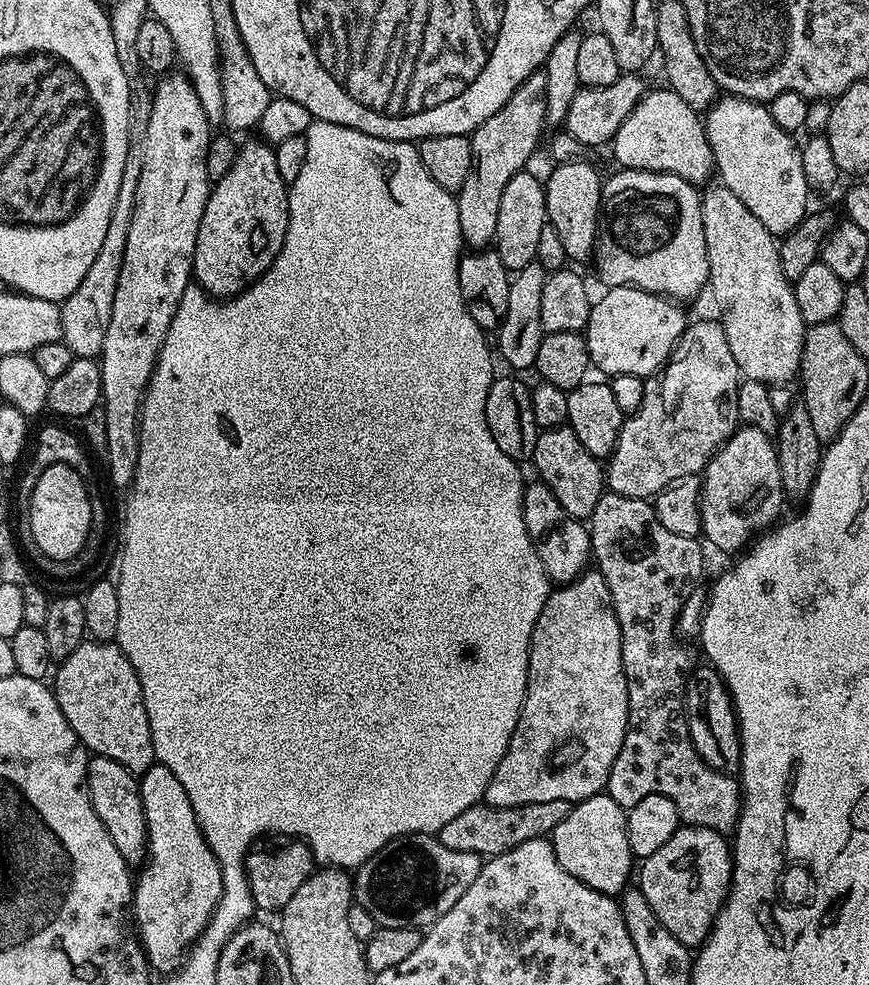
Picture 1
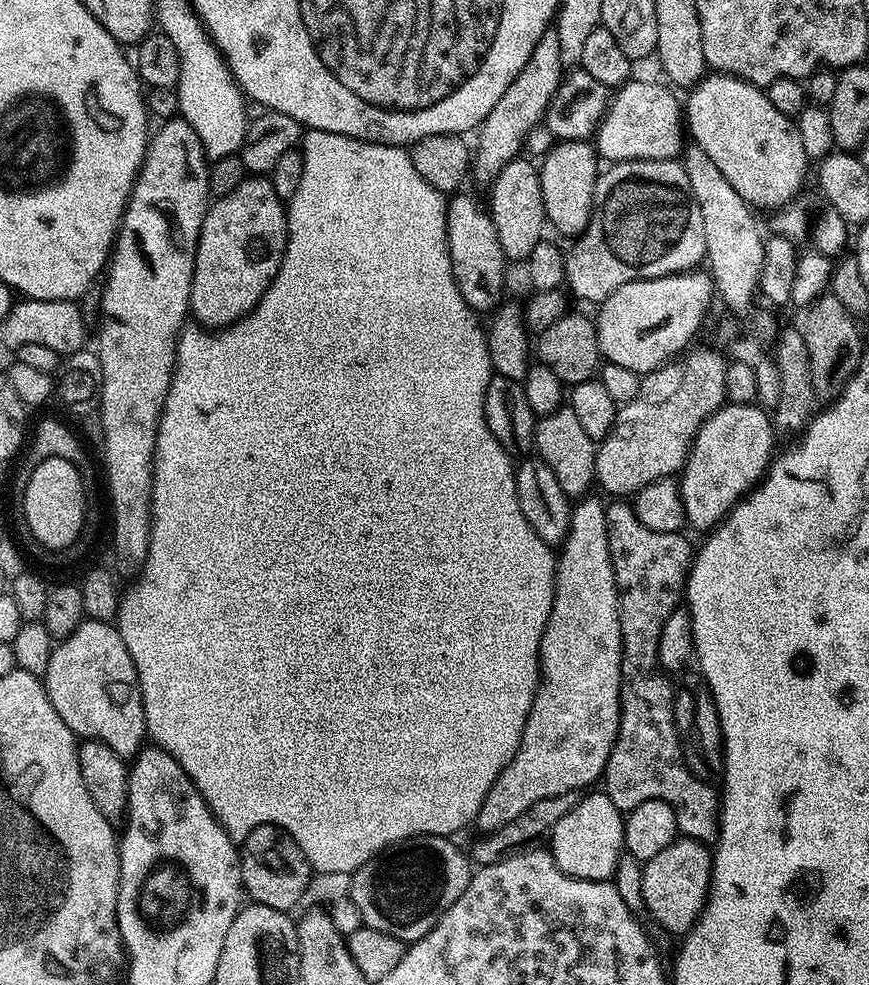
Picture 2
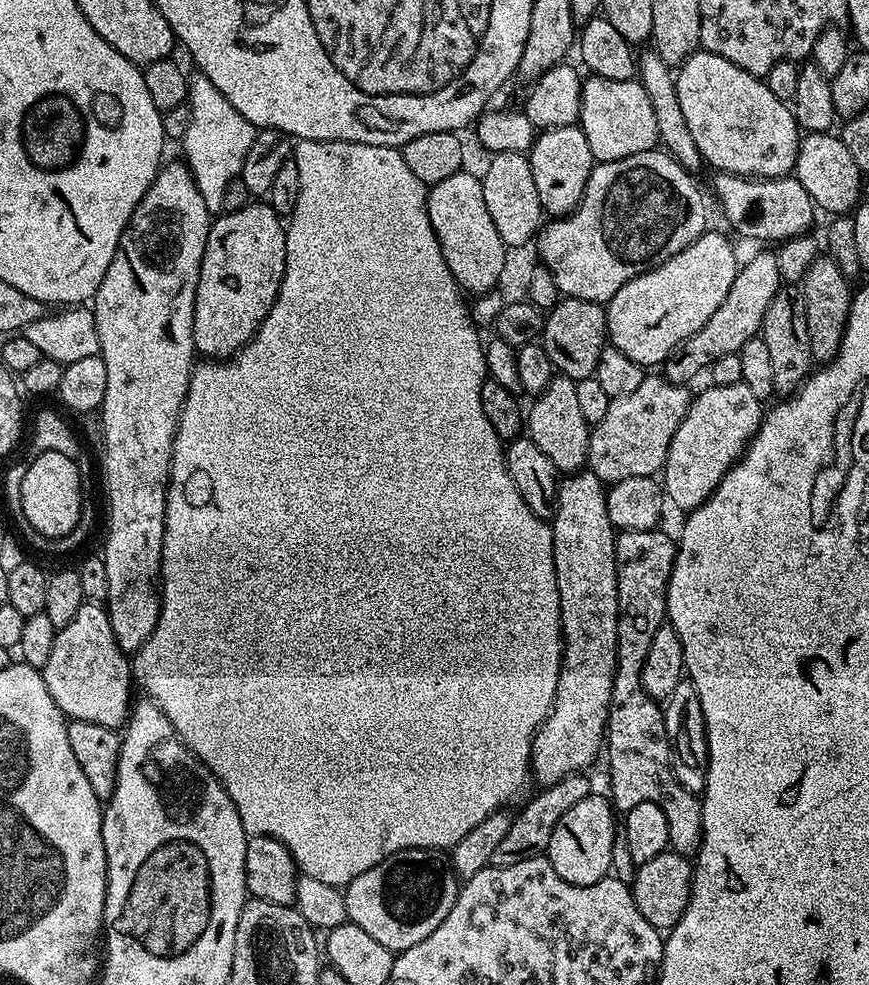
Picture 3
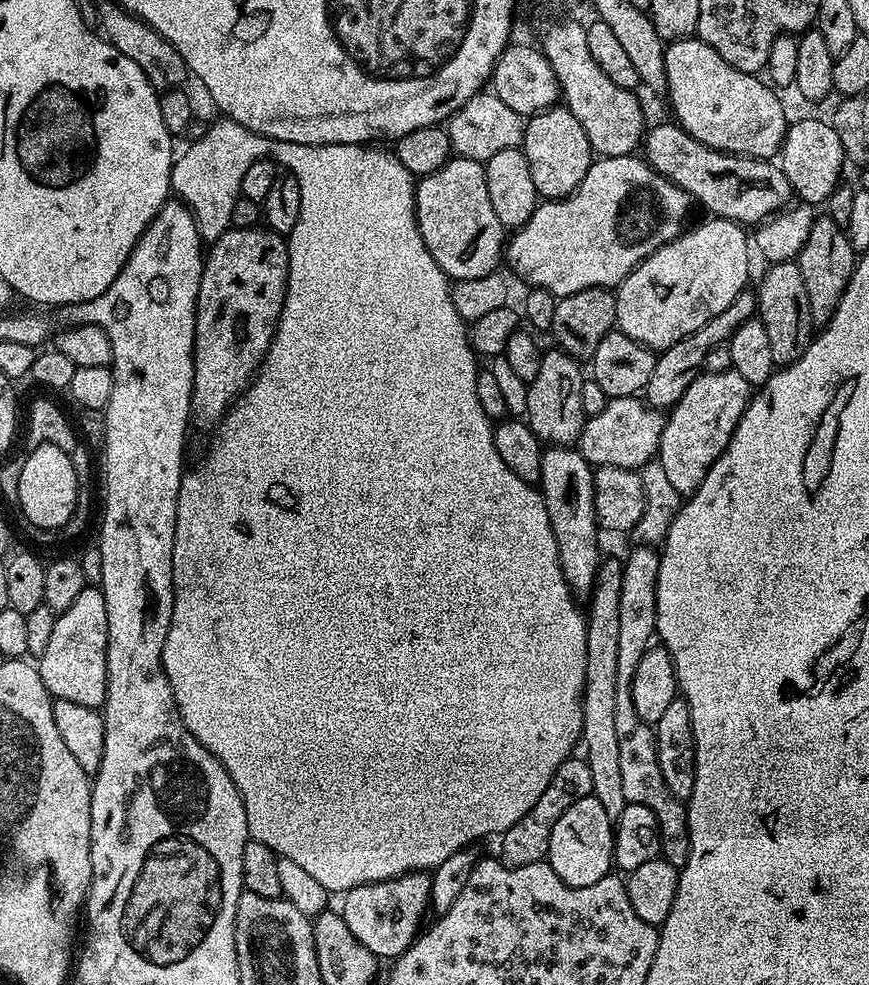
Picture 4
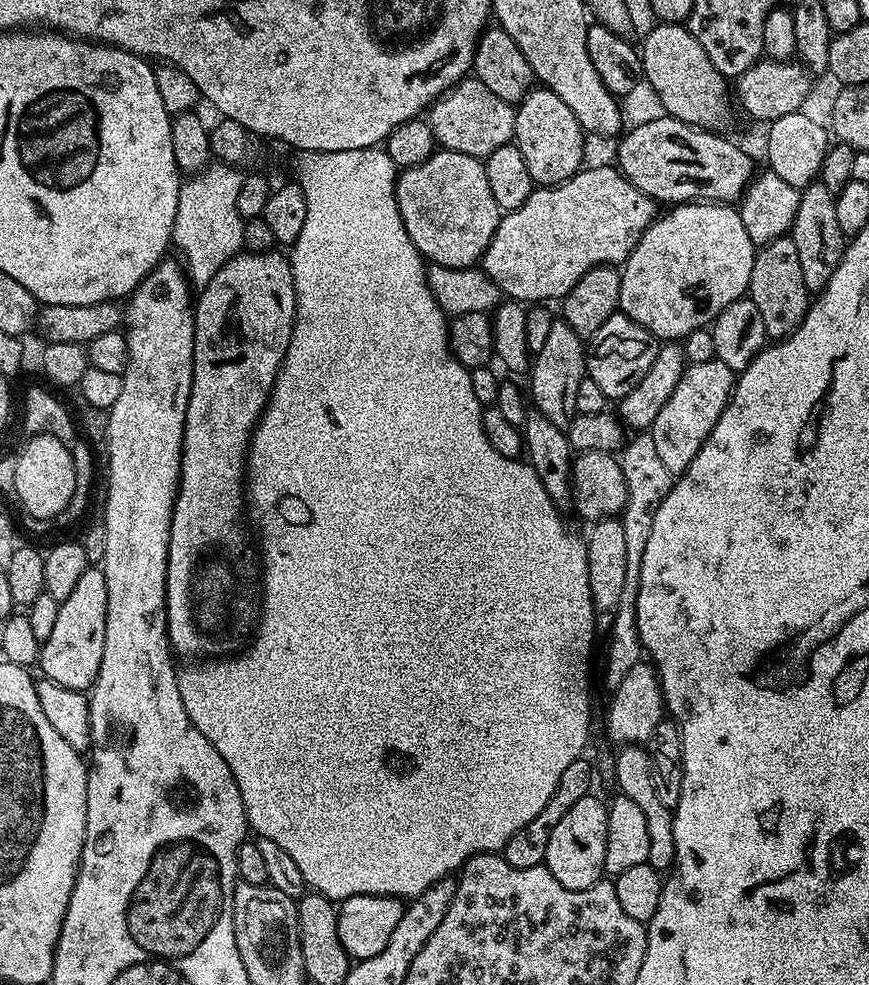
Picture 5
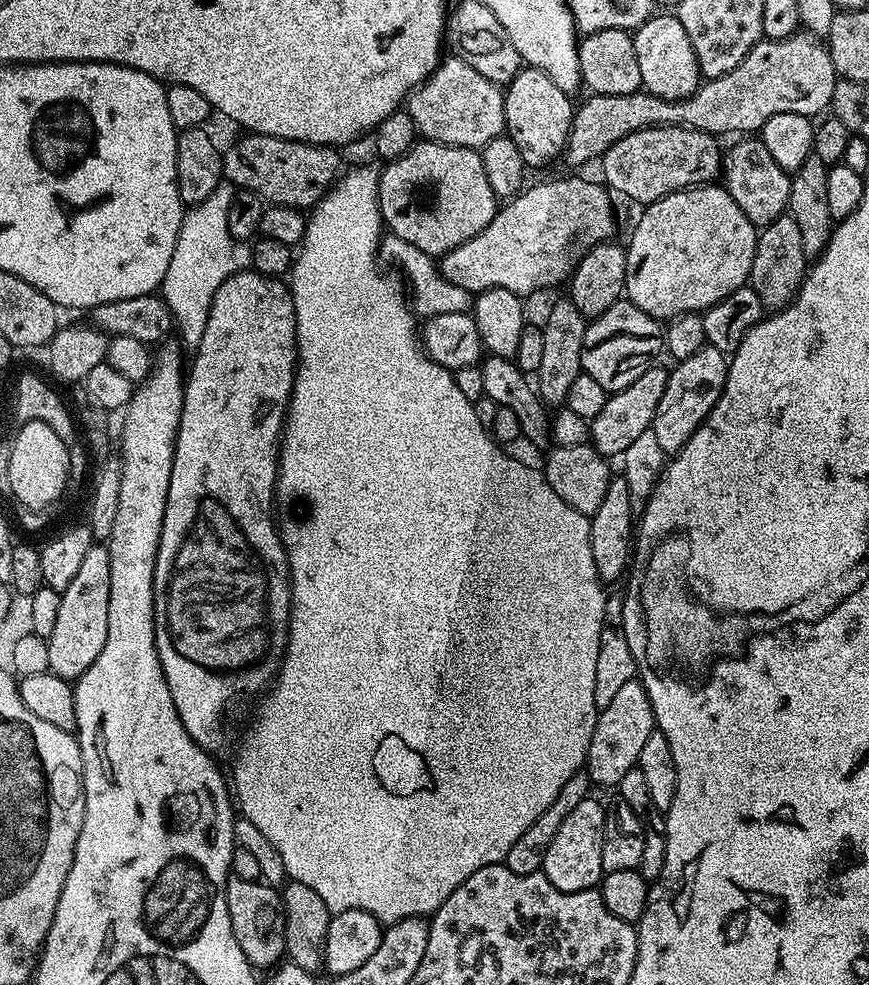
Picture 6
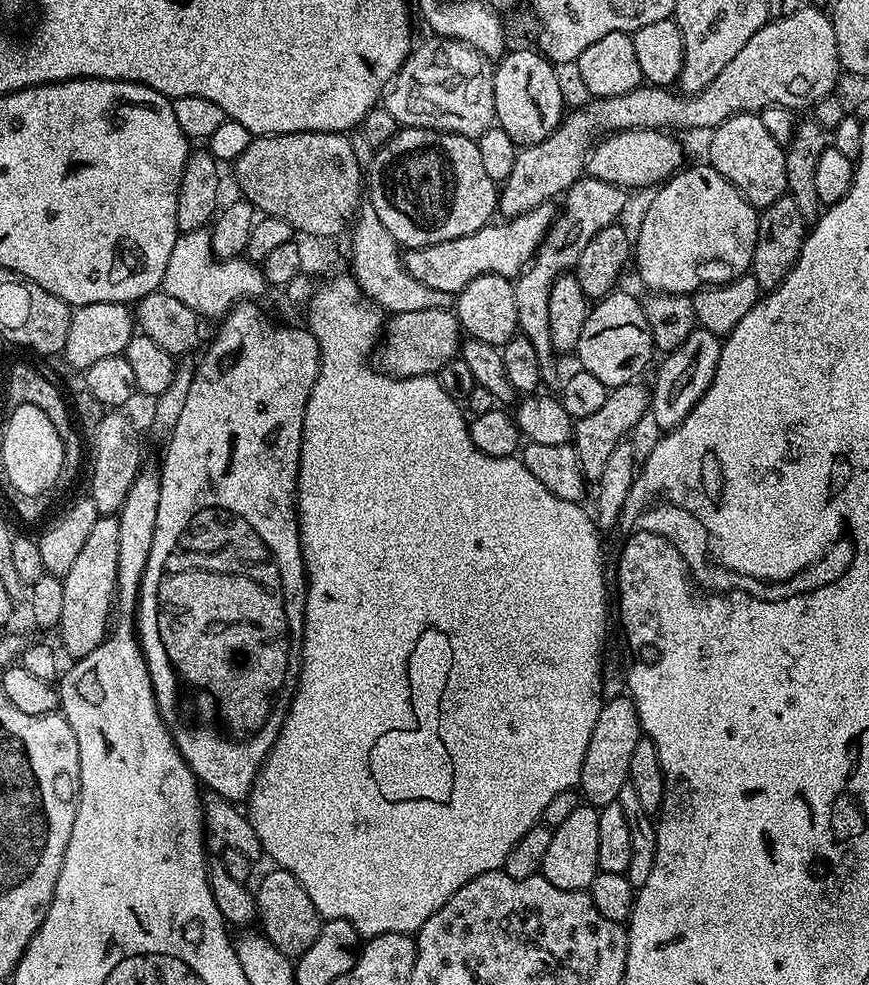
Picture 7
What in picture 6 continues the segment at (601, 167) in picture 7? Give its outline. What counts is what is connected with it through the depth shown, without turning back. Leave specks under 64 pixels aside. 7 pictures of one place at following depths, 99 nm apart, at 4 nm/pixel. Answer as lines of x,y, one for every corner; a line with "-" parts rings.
643,128
634,134
626,134
626,138
614,142
614,146
604,152
602,180
613,193
621,192
637,200
640,206
647,206
684,188
713,183
722,172
722,148
720,152
716,144
719,144
717,137
697,128

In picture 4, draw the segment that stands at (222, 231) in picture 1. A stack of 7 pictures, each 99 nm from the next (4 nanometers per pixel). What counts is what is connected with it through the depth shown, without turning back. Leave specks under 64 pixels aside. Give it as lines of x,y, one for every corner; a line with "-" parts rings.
232,226
219,238
211,241
209,248
212,249
207,249
204,257
204,269
202,270
202,278
198,286
198,298
196,299
196,341
192,351
194,374
192,375
192,415
190,420
195,427
197,424
200,428
210,427
209,429
211,429
213,426
219,425
220,421
228,413
228,409
236,403
237,398
244,395
245,388
251,384
252,378
259,370
262,361
264,361
270,342
274,338
276,323
280,321
282,306
284,305
286,290
288,289
288,242
281,233
274,232
267,226
253,228
236,228

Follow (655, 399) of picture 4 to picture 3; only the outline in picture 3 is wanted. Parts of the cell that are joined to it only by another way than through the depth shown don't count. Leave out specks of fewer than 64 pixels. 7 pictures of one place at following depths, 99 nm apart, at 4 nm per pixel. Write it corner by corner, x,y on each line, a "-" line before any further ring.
756,252
748,261
741,263
736,270
734,282
730,282
730,294
726,294
722,306
710,314
706,326
698,330
690,338
686,338
684,344
679,344
672,351
672,355
662,365
662,375
672,384
691,385
691,380
700,371
711,369
722,354
734,354
740,352
746,342
761,335
766,318
766,310
770,310
770,304
779,294
782,287
782,277
776,252

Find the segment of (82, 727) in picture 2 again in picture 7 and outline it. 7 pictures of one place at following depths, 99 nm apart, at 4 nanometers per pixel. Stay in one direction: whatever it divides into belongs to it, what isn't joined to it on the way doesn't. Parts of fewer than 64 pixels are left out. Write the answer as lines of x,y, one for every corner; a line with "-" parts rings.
102,516
90,529
86,543
78,554
78,559
72,565
70,574
62,577
64,585
64,605
62,605
62,618
58,635
59,647
79,658
90,654
100,644
110,631
108,615
113,615
114,601
116,599
116,583
118,582
118,524
116,516

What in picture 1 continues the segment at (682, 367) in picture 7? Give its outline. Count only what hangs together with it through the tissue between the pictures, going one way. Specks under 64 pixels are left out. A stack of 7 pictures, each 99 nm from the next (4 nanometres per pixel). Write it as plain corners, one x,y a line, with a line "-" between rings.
737,427
733,436
710,458
702,473
700,527
703,539
708,539
720,552
743,553
754,538
781,519
783,504
786,504
786,497
773,439
757,428

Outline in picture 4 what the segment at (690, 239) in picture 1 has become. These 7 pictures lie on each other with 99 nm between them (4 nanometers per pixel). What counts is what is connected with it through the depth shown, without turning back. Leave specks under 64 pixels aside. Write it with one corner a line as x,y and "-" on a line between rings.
639,155
600,156
593,159
586,178
564,199
537,203
530,222
511,233
506,244
506,264
512,267
518,279
528,283
529,289
541,288
557,298
576,296
578,290
587,288
612,290
646,257
680,237
689,223
688,207
693,204
686,190
654,171

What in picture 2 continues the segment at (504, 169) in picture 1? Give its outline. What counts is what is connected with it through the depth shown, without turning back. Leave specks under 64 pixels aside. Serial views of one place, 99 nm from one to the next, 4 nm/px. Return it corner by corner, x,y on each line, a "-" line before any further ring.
555,31
545,32
538,46
534,46
534,54
526,58
526,66
518,70
518,78
514,78
514,82
506,86
506,94
502,94
502,98
498,98
498,103
494,105
494,110
486,114
475,133
476,144
474,140
474,176
478,179
484,182
494,179
502,166
521,155
530,130
542,124
552,96
566,75
561,56

